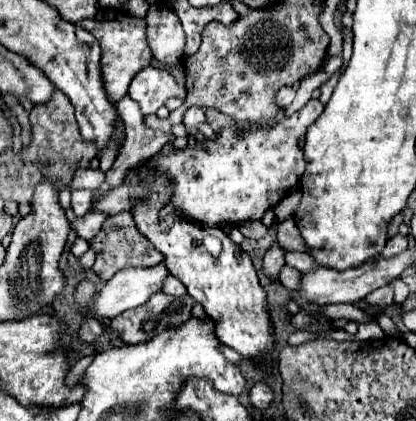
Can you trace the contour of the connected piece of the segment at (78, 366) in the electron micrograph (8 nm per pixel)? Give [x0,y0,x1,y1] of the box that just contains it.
[65,351,98,387]

